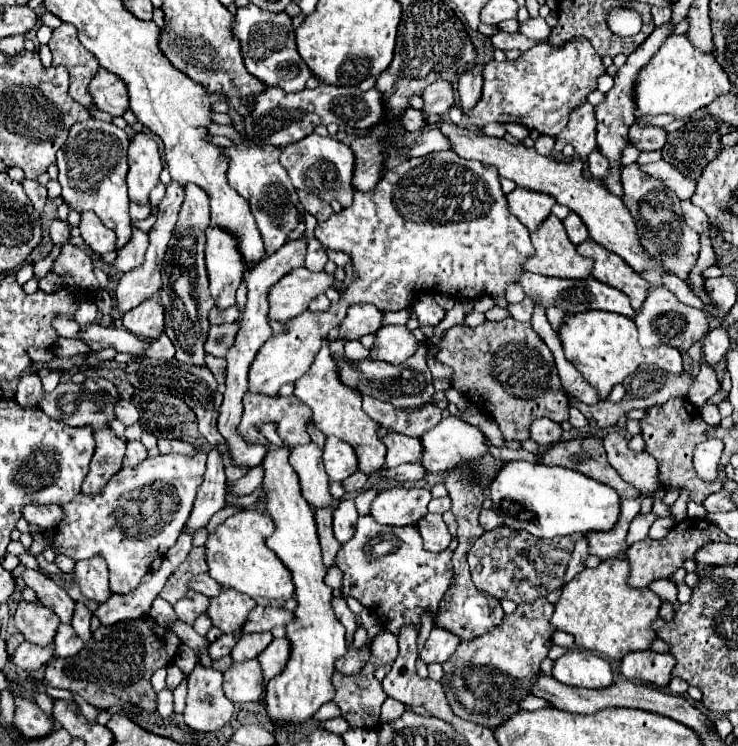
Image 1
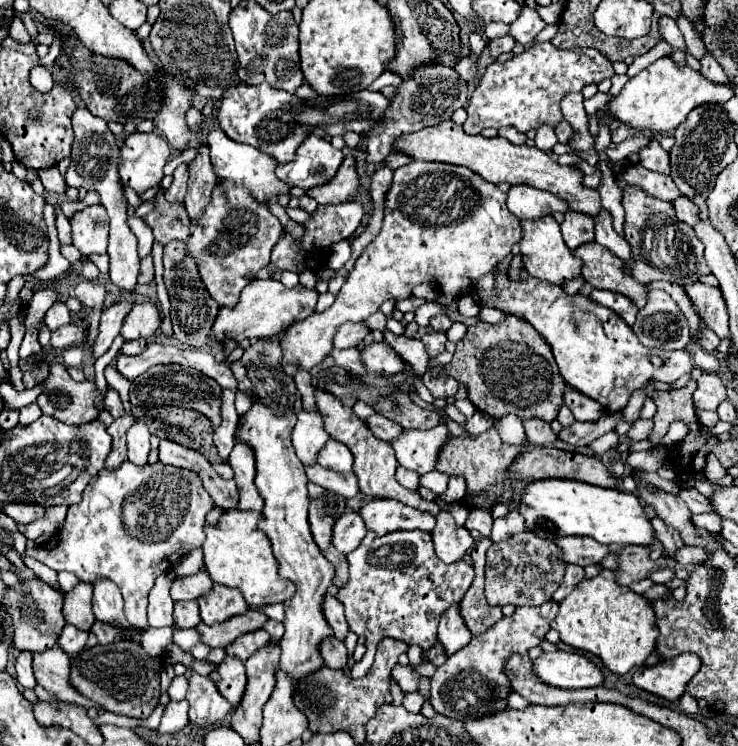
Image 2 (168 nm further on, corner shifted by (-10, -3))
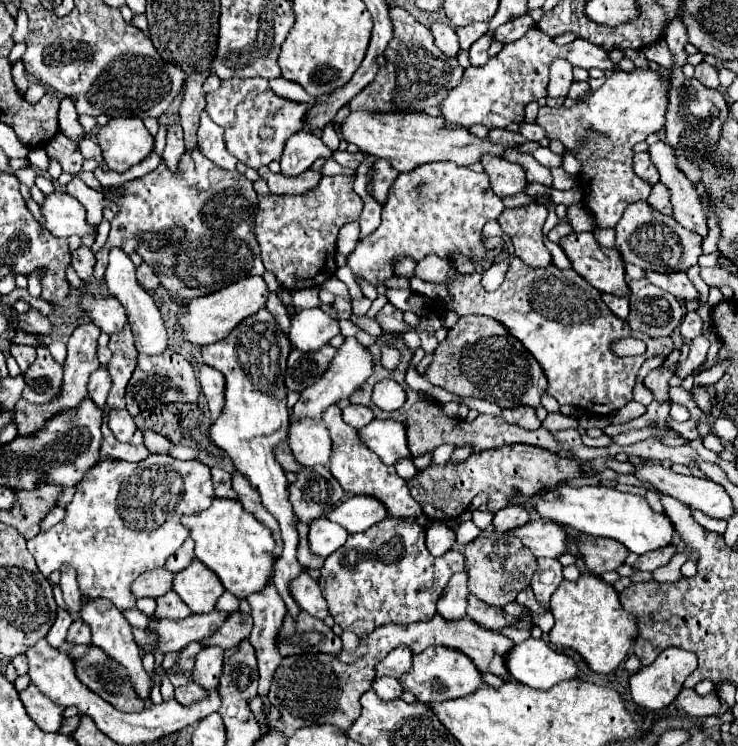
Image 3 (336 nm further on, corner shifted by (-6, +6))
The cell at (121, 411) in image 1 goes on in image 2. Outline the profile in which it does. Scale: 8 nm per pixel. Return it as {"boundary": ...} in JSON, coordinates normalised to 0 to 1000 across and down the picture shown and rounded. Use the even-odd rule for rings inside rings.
{"boundary":[[[146,520],[144,534],[141,534],[141,542],[144,542],[144,550],[146,550],[154,560],[163,560],[163,555],[171,552],[171,550],[168,550],[168,542],[165,542],[165,536],[163,536],[163,531],[160,531],[160,525],[157,525],[154,520]]]}

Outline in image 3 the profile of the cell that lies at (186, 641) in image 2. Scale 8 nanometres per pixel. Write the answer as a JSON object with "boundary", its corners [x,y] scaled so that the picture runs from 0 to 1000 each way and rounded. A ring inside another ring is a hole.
{"boundary":[[[171,816],[171,819],[165,819],[165,824],[176,832],[179,840],[190,840],[190,843],[195,843],[195,840],[201,838],[201,827],[198,827],[195,822],[190,822],[187,816]]]}

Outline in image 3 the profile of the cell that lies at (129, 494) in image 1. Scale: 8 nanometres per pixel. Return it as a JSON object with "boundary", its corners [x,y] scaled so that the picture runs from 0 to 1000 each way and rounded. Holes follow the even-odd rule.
{"boundary":[[[203,610],[187,621],[144,615],[127,623],[111,642],[111,647],[106,647],[100,669],[89,680],[89,693],[70,709],[51,714],[35,728],[35,733],[60,773],[68,773],[68,768],[81,763],[81,757],[95,757],[103,763],[106,787],[114,800],[149,803],[163,819],[182,816],[184,800],[176,795],[176,782],[195,765],[222,760],[222,752],[241,733],[247,733],[247,728],[257,717],[257,712],[244,701],[244,690],[282,682],[287,669],[290,653],[285,626],[268,615],[238,618],[228,610]]]}

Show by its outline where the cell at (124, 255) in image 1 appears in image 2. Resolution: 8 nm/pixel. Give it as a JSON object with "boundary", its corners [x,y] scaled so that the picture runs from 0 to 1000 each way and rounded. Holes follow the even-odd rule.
{"boundary":[[[206,340],[195,343],[190,351],[190,367],[187,367],[187,381],[201,381],[209,375],[209,354],[206,354]]]}

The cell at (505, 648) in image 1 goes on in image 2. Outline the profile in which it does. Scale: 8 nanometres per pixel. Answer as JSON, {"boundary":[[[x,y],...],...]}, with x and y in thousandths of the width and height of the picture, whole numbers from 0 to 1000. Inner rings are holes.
{"boundary":[[[740,807],[726,815],[705,812],[694,826],[683,826],[672,839],[661,847],[642,853],[634,866],[607,879],[607,885],[593,893],[585,906],[585,933],[583,944],[593,957],[618,965],[645,965],[656,960],[667,960],[688,949],[688,933],[694,930],[694,920],[686,906],[686,890],[694,877],[715,877],[718,869],[732,866],[745,845],[745,834],[756,823],[756,807]]]}

